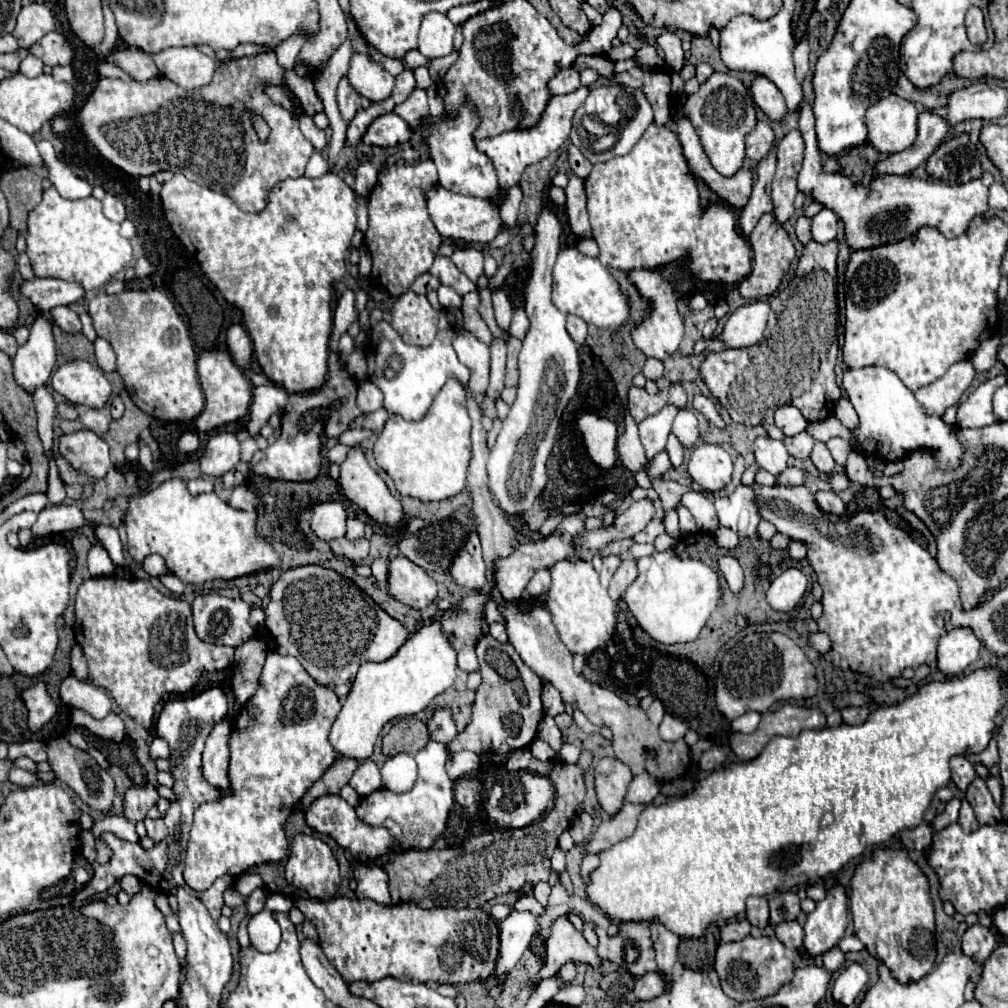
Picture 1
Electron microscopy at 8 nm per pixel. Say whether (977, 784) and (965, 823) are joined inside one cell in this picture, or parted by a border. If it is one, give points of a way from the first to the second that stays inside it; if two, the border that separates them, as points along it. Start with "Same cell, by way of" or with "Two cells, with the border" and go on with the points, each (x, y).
Two cells, with the border (965, 798), (966, 801), (968, 801), (968, 803), (970, 803), (970, 805), (972, 806), (972, 809), (976, 814), (976, 819), (978, 819), (981, 826)

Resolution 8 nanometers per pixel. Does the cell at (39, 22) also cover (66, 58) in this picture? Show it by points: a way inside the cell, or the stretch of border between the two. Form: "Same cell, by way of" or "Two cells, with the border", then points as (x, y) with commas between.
Two cells, with the border (29, 50), (30, 47), (32, 47), (32, 45), (35, 45), (38, 41), (40, 41), (40, 39), (44, 37), (46, 33), (60, 29)

